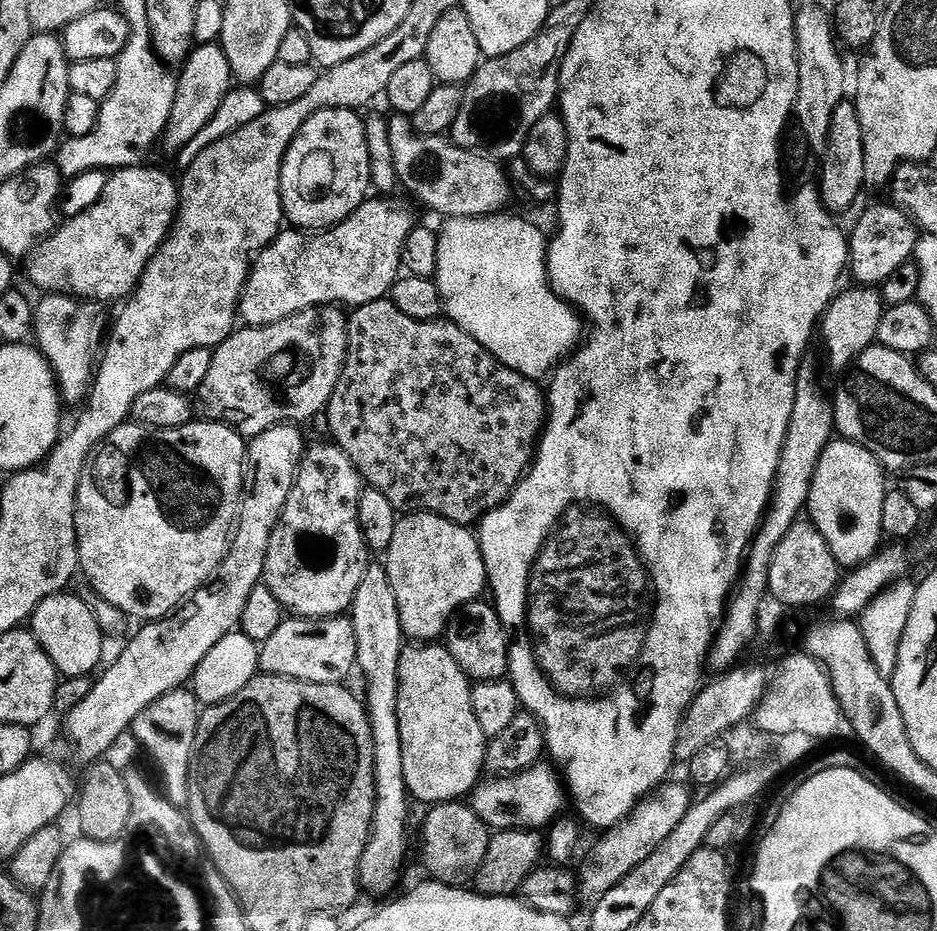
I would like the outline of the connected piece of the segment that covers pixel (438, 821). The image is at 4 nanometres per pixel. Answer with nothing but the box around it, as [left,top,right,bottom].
[424,802,490,886]

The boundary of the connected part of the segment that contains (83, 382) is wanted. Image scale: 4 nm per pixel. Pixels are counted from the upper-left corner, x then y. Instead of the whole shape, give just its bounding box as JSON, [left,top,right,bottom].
[32,294,106,404]

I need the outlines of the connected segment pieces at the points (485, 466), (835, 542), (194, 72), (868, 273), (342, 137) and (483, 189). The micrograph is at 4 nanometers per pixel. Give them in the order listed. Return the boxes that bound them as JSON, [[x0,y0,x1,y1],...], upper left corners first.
[[326,298,546,526],[806,438,886,569],[166,43,234,150],[847,203,918,286],[280,108,371,234],[387,114,508,220]]

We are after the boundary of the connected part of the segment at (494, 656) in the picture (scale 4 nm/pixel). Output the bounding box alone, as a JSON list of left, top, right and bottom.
[442,598,509,682]

